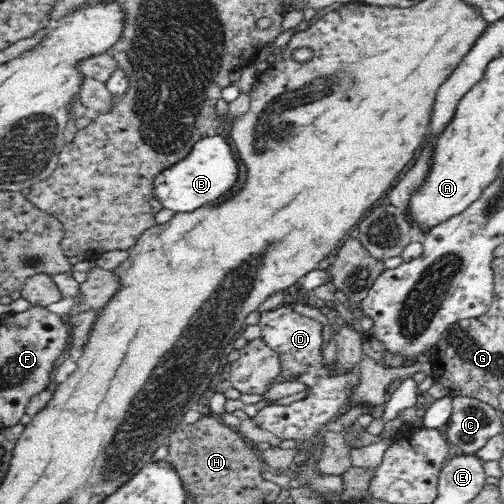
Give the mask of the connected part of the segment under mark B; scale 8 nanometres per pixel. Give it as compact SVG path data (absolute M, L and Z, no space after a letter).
M211 133L210 136L196 142L190 154L174 166L164 169L154 180L154 192L160 204L176 213L191 213L202 207L211 207L214 202L222 202L230 196L230 188L238 180L238 162L234 152L222 133Z

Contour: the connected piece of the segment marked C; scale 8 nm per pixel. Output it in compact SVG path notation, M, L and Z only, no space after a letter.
M467 396L451 399L452 414L444 431L458 453L474 455L492 436L503 432L499 412L493 406Z

